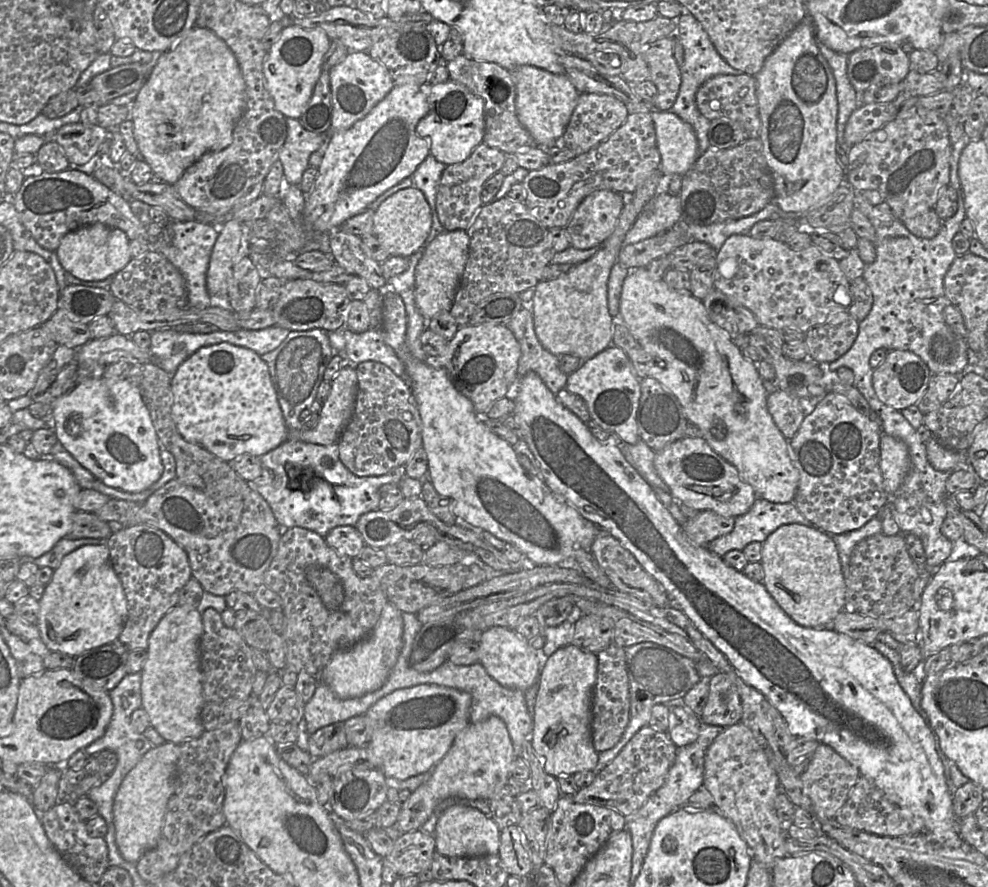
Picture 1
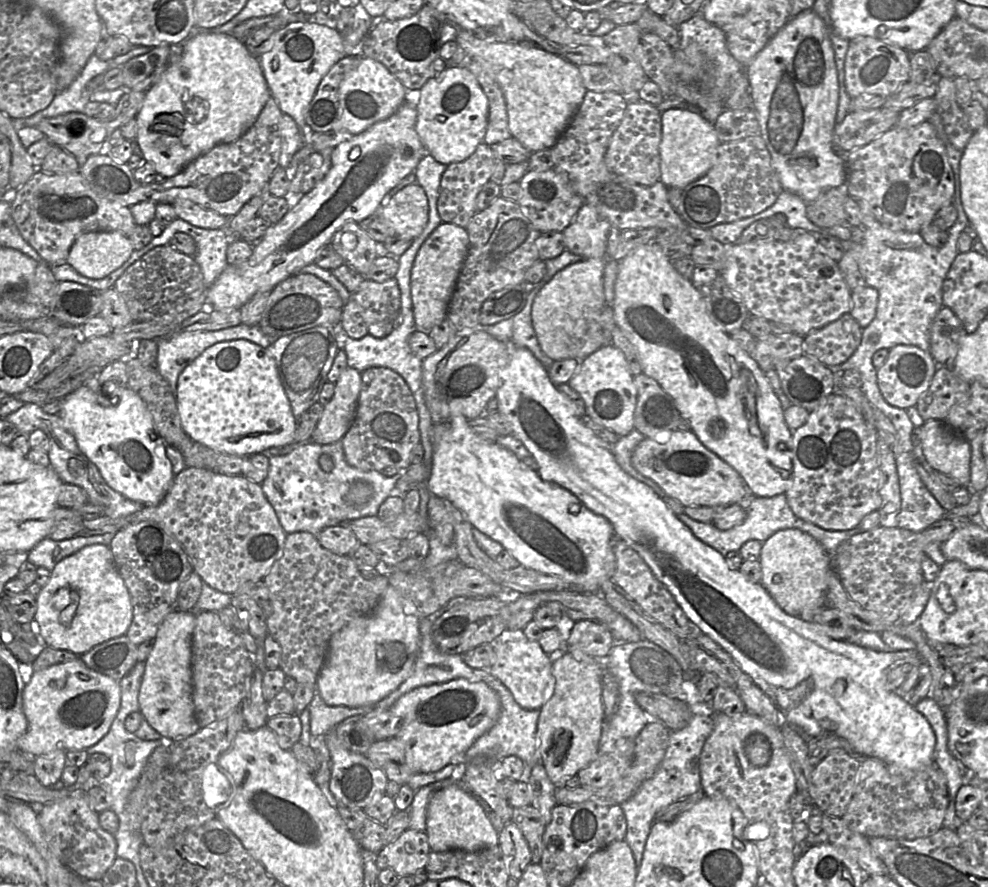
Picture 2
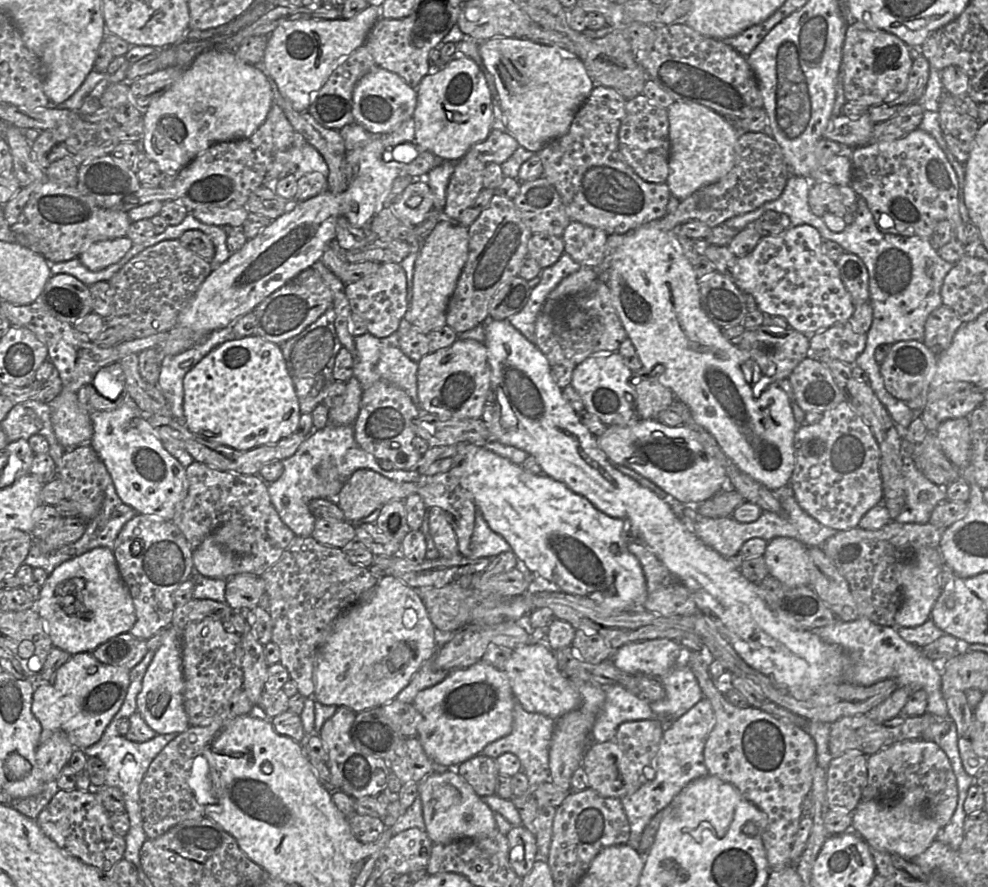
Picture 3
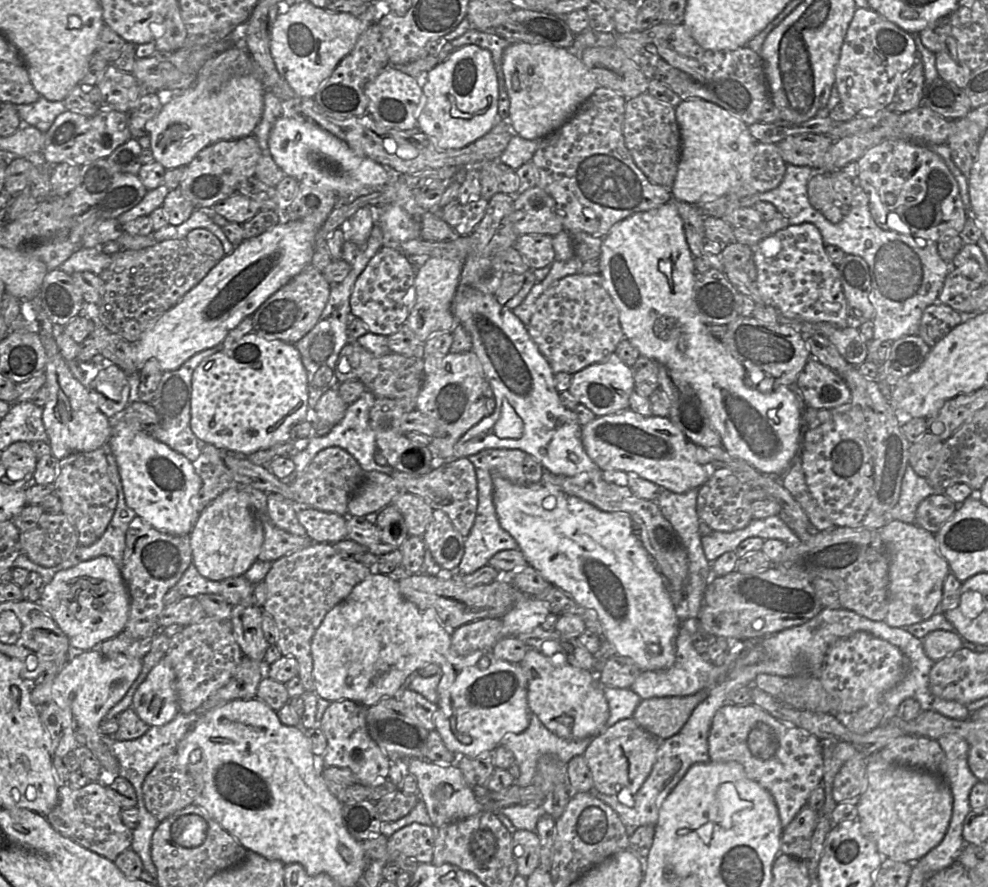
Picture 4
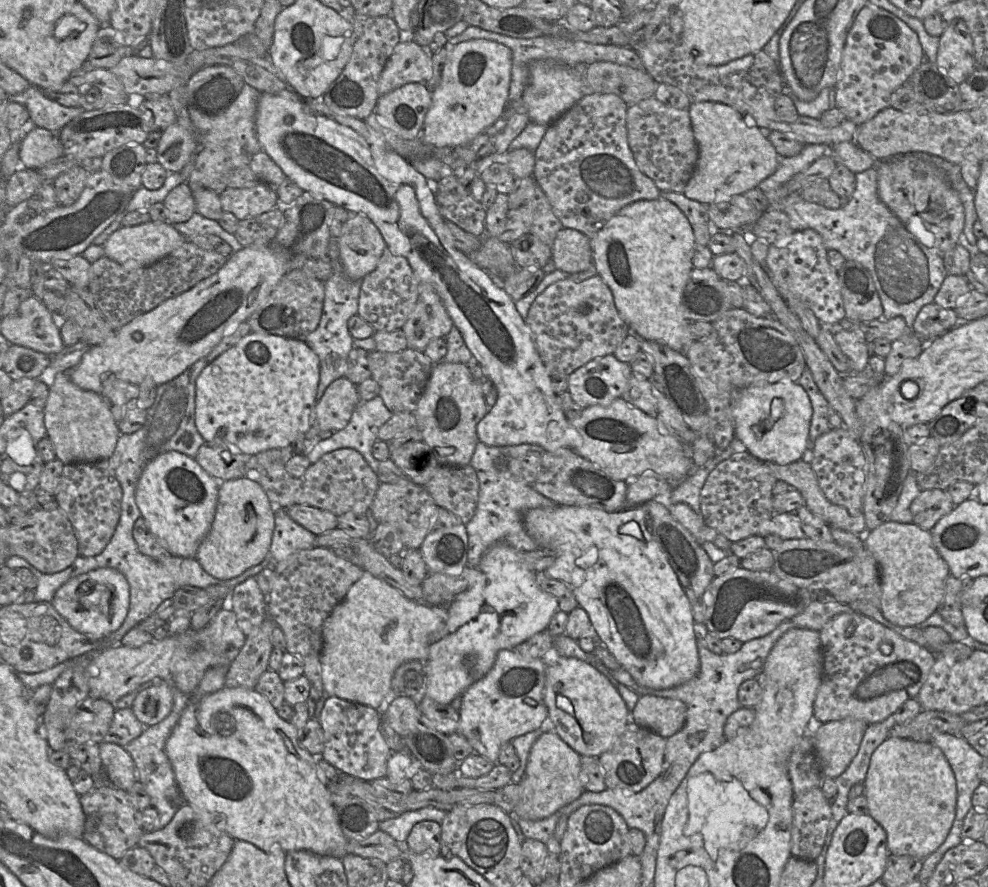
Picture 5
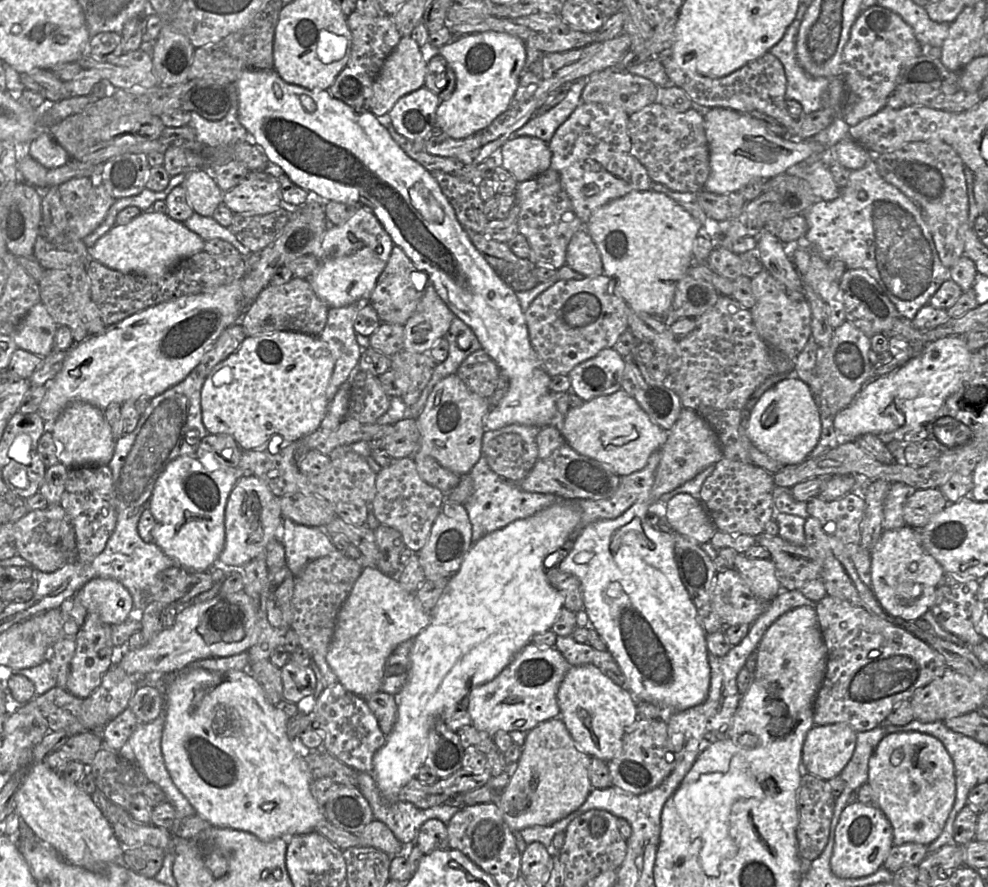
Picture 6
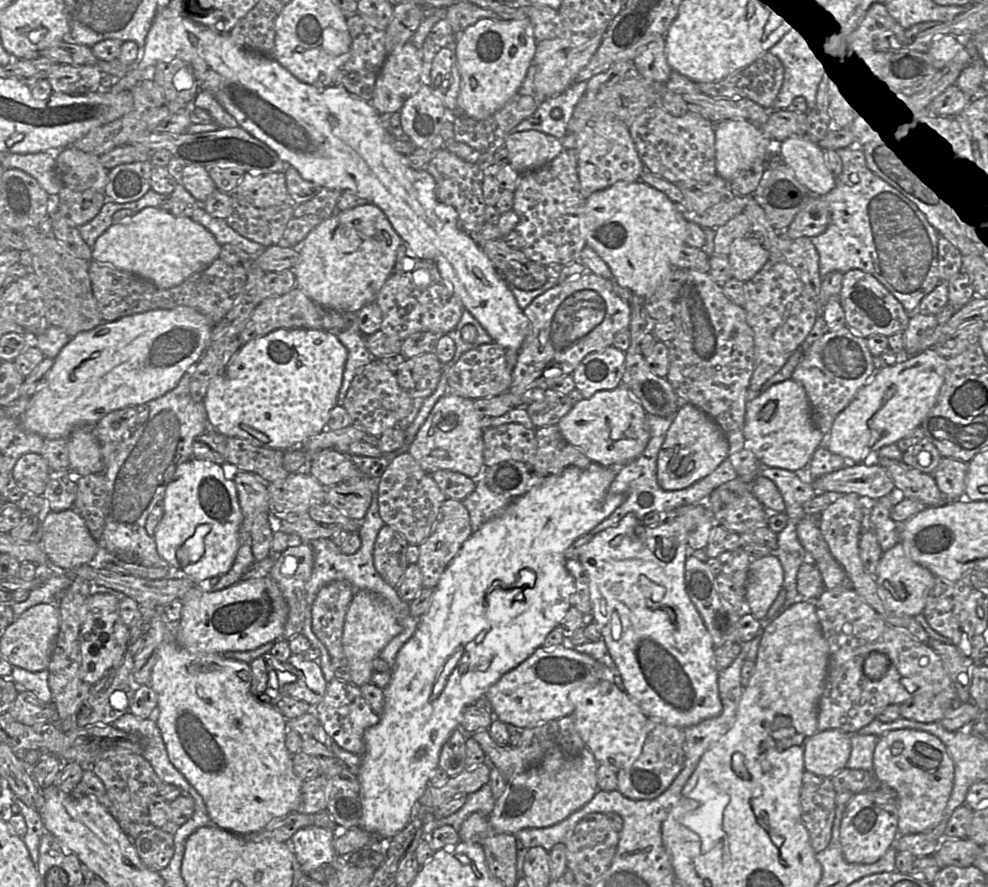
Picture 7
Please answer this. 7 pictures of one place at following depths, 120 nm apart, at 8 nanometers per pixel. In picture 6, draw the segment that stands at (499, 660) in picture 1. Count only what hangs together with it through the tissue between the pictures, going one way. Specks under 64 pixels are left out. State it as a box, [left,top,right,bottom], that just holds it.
[557,665,639,763]

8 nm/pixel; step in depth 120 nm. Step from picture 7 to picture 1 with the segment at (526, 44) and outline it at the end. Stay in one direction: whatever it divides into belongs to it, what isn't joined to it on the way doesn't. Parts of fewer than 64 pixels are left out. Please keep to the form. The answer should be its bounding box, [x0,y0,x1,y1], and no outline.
[416,80,485,165]

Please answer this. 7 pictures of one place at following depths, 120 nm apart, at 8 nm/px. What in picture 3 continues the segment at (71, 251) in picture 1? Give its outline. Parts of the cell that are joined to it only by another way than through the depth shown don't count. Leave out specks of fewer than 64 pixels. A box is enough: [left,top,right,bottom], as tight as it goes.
[79,236,134,271]

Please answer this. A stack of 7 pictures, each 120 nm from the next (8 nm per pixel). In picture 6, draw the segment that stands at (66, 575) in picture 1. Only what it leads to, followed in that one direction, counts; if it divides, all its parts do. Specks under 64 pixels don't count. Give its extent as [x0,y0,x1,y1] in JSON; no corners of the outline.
[75,578,133,626]

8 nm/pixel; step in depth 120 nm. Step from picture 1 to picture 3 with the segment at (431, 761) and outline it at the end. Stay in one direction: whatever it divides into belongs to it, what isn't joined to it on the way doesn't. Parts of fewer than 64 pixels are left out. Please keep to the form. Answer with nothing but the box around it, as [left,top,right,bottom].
[412,660,514,766]

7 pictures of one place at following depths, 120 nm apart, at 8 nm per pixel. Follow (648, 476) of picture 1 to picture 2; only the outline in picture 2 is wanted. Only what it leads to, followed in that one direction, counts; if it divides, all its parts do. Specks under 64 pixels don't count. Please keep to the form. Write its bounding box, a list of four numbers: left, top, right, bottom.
[612,429,667,498]

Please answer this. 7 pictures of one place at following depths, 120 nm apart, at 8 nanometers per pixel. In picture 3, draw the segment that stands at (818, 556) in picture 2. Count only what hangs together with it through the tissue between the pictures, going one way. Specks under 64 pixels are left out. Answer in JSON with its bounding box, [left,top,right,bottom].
[764,537,810,587]

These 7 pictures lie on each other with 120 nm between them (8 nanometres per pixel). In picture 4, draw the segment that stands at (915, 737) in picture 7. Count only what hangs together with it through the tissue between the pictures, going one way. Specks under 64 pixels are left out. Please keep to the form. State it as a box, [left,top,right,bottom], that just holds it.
[856,752,953,864]

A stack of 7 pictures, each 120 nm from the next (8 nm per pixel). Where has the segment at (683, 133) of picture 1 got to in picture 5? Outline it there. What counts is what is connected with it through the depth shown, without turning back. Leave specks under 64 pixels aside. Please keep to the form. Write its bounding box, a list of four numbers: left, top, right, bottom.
[683,101,782,205]

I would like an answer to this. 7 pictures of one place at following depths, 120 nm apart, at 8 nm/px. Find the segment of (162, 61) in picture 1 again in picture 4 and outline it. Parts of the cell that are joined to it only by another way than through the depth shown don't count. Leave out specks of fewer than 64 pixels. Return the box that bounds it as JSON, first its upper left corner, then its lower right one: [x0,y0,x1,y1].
[146,74,265,170]

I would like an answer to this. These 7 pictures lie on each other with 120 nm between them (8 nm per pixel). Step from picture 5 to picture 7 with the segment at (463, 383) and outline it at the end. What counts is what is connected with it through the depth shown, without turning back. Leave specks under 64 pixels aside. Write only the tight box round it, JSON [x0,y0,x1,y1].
[408,393,484,478]

